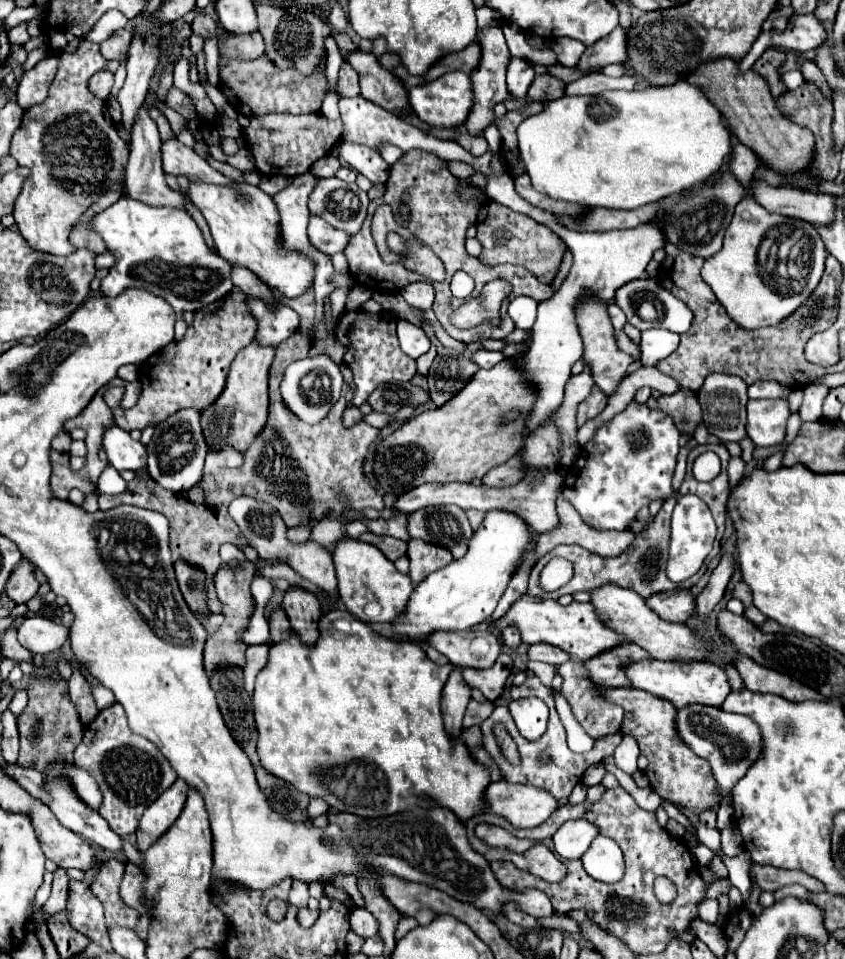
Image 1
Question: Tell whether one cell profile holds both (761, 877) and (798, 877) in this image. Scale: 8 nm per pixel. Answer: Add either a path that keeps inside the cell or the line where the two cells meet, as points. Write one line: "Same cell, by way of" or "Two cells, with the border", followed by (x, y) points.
Same cell, by way of (779, 879)

